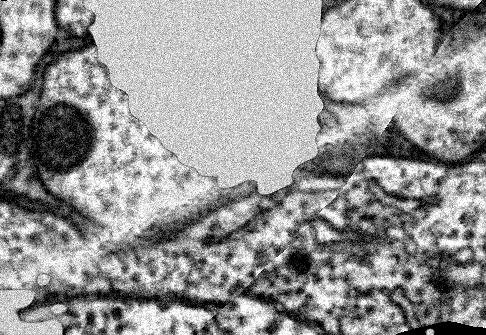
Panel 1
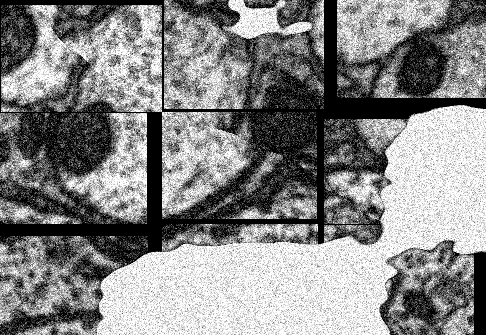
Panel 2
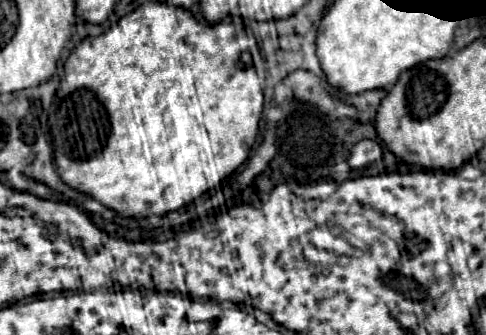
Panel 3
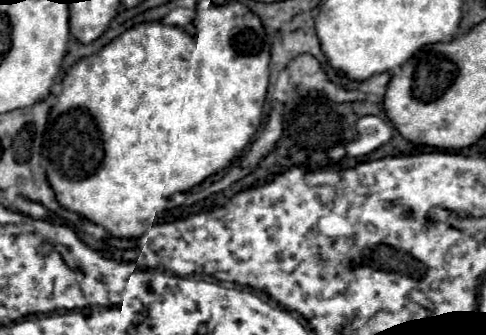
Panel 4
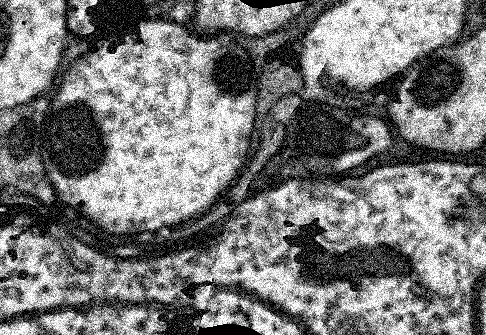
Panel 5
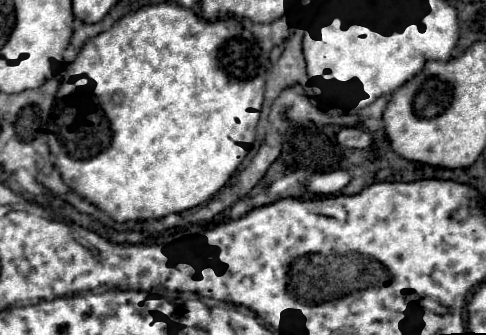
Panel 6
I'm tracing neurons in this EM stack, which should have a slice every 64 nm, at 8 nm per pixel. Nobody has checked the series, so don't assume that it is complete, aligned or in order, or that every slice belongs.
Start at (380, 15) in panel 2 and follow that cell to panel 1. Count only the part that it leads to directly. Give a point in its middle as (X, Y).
(358, 47)

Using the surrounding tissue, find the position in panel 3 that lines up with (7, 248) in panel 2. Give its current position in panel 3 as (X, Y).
(6, 225)

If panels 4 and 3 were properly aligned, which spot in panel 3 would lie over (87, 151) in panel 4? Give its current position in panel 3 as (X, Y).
(93, 132)

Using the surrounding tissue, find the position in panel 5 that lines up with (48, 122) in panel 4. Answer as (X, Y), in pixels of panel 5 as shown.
(47, 118)

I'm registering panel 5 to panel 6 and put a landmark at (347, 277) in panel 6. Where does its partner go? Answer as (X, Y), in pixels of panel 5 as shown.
(354, 262)

